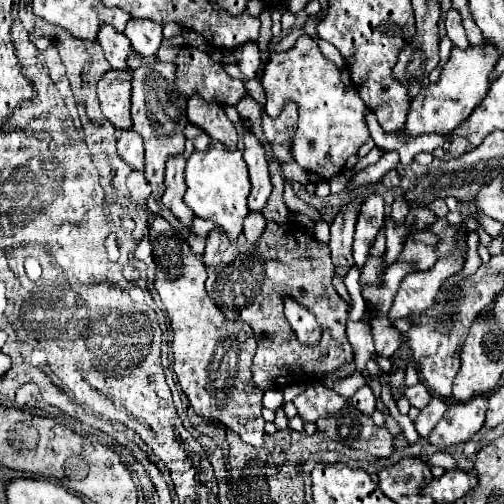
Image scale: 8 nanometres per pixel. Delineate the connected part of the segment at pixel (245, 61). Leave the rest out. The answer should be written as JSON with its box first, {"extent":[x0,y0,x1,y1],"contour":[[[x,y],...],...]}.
{"extent":[233,42,259,78],"contour":[[[245,42],[245,44],[239,44],[235,50],[233,50],[233,56],[237,60],[237,66],[239,70],[245,74],[245,78],[255,78],[255,72],[259,68],[259,48],[255,42]]]}

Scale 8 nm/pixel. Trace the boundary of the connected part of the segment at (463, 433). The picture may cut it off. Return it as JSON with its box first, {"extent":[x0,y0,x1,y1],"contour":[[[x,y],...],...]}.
{"extent":[429,396,487,448],"contour":[[[473,396],[467,402],[455,402],[447,408],[439,424],[433,428],[429,442],[439,448],[449,448],[467,442],[485,426],[487,396]]]}

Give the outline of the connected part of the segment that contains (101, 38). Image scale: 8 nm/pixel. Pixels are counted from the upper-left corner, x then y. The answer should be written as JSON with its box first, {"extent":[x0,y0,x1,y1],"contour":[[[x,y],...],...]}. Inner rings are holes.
{"extent":[97,24,133,70],"contour":[[[103,24],[103,28],[99,30],[99,36],[97,36],[97,42],[99,42],[107,62],[111,64],[111,68],[115,68],[115,70],[127,68],[127,58],[133,50],[131,50],[131,42],[127,40],[125,34]]]}

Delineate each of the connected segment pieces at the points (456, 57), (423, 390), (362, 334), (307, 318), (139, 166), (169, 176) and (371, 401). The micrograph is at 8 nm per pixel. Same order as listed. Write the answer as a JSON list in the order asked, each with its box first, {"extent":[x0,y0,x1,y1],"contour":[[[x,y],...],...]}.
[{"extent":[403,40,501,136],"contour":[[[487,40],[481,46],[453,48],[447,64],[441,70],[439,82],[431,84],[429,90],[419,92],[421,102],[423,102],[421,108],[417,108],[417,96],[411,102],[403,132],[409,134],[409,136],[417,136],[415,132],[425,134],[425,132],[433,132],[433,128],[443,130],[443,134],[449,134],[451,130],[455,130],[461,122],[467,120],[467,116],[475,110],[475,106],[487,94],[487,90],[489,90],[489,74],[493,72],[499,58],[501,58],[499,52],[495,52],[495,48],[491,48],[491,44],[487,44]]]},{"extent":[401,382,431,410],"contour":[[[417,382],[415,386],[411,387],[403,387],[401,393],[411,402],[411,406],[415,406],[419,410],[423,410],[427,406],[429,398],[431,398],[431,394],[429,394],[429,390],[427,390],[427,386],[423,382]]]},{"extent":[347,322,375,372],"contour":[[[347,322],[347,340],[355,352],[357,372],[365,372],[367,360],[375,354],[369,322]]]},{"extent":[283,296,321,346],"contour":[[[291,296],[285,298],[283,306],[285,306],[285,318],[287,318],[289,326],[293,328],[295,336],[299,338],[299,342],[303,342],[307,346],[319,344],[321,328],[319,328],[319,322],[315,320],[315,314],[307,312],[307,308],[303,308],[303,304],[299,304]]]},{"extent":[117,130,143,170],"contour":[[[121,130],[121,138],[117,142],[119,156],[135,170],[143,170],[143,138],[135,130]]]},{"extent":[161,154,195,228],"contour":[[[181,154],[171,156],[171,160],[167,160],[167,164],[165,164],[165,194],[163,194],[161,202],[189,228],[195,214],[183,202],[183,192],[187,188],[185,180],[183,180],[183,170],[185,170],[185,158]]]},{"extent":[351,386,375,416],"contour":[[[369,386],[359,388],[359,390],[355,392],[355,396],[351,398],[351,404],[353,404],[357,410],[365,412],[367,416],[371,416],[371,414],[375,412],[375,394],[373,394],[373,390],[371,390]]]}]

